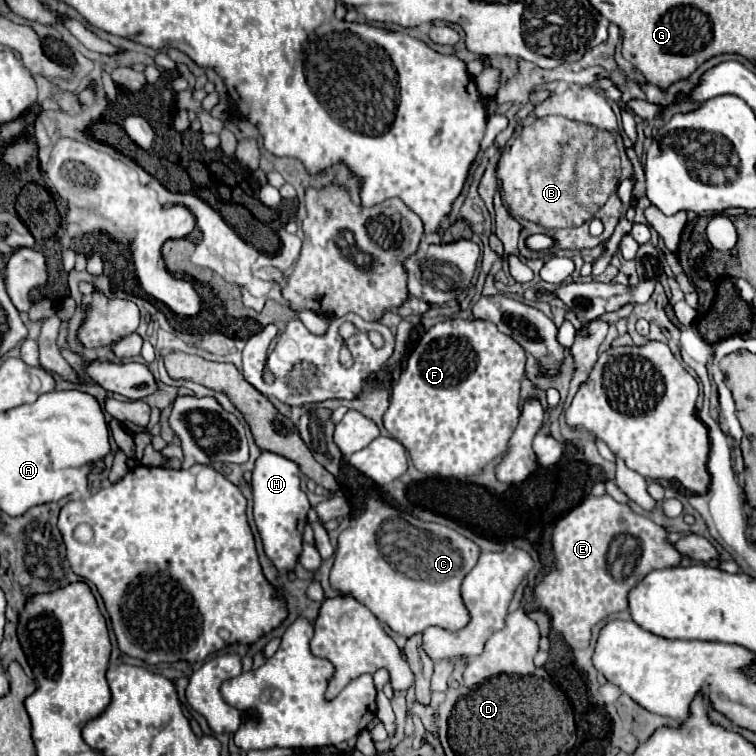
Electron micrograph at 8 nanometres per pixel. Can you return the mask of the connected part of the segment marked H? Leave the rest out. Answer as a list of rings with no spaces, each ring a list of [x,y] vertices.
[[[264,451],[252,471],[252,493],[254,493],[254,521],[264,545],[266,557],[280,573],[294,571],[302,551],[302,531],[306,525],[306,513],[310,501],[300,489],[300,469],[294,461],[284,459],[276,453]]]

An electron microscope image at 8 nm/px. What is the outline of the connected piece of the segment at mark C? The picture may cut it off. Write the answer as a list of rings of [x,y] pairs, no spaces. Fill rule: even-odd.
[[[382,505],[378,509],[368,509],[360,513],[356,521],[340,533],[334,565],[330,571],[330,585],[334,591],[358,599],[382,623],[386,623],[392,631],[404,637],[422,633],[430,625],[458,631],[470,621],[468,609],[464,607],[460,597],[460,583],[472,571],[478,557],[478,545],[458,535],[454,529],[442,527],[438,523],[426,523],[426,529],[418,529],[402,519],[398,515],[398,509]]]

